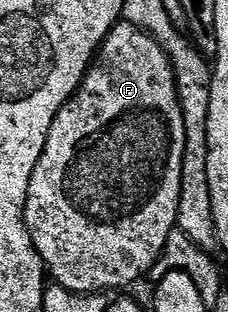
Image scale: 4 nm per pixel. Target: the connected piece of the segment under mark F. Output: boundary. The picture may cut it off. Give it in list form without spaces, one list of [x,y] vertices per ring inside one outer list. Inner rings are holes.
[[[118,22],[101,43],[89,71],[85,73],[81,85],[77,87],[77,93],[59,110],[47,134],[43,154],[31,174],[29,197],[25,203],[25,229],[29,231],[33,248],[41,255],[48,275],[67,290],[82,294],[113,294],[116,288],[125,288],[128,284],[135,283],[140,276],[148,277],[152,267],[161,257],[168,235],[177,228],[184,153],[185,115],[179,106],[179,94],[168,54],[163,50],[163,46],[159,46],[159,42],[155,42],[155,38],[151,38],[143,30],[139,30],[133,24]]]

